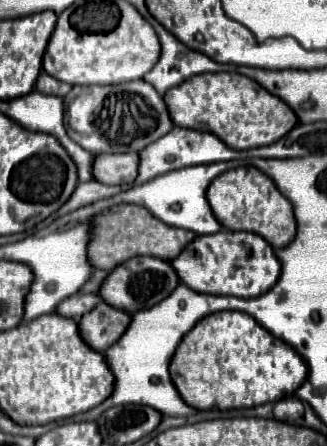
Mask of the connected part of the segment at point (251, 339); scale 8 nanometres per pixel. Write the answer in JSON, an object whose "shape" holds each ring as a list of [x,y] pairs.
{"shape":[[[229,310],[205,316],[183,336],[169,374],[179,396],[191,408],[233,410],[293,396],[307,378],[307,366],[291,346],[271,336],[249,314]]]}

